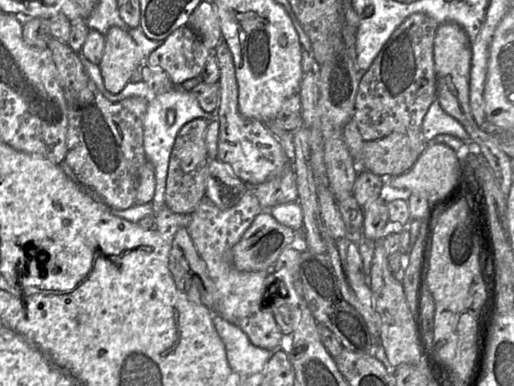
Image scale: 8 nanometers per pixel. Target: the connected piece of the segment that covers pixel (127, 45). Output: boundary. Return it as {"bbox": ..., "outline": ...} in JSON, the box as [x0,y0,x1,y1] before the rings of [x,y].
{"bbox":[99,26,142,94],"outline":[[[117,26],[111,27],[105,35],[99,63],[106,89],[113,94],[119,93],[142,64],[142,54],[129,32]]]}

